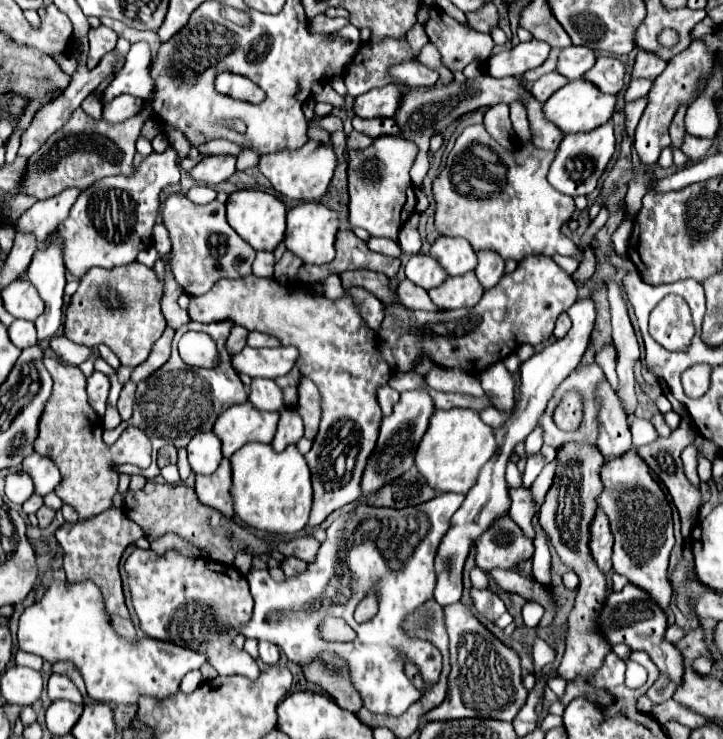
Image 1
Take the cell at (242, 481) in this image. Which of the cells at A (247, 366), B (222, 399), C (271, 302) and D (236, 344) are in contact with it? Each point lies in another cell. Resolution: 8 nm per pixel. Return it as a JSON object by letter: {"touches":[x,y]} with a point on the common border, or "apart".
{"A":"apart","B":"apart","C":{"touches":[312,490]},"D":"apart"}

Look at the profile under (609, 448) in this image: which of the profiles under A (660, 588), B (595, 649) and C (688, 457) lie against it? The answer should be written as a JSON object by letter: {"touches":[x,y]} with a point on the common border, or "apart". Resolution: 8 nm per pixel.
{"A":{"touches":[619,455]},"B":{"touches":[599,451]},"C":"apart"}

